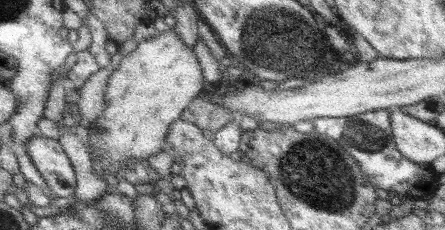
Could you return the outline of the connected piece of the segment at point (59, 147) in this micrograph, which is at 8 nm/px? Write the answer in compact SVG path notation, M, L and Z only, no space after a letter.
M38 136L27 147L54 194L58 197L73 197L78 190L79 177L63 142Z

